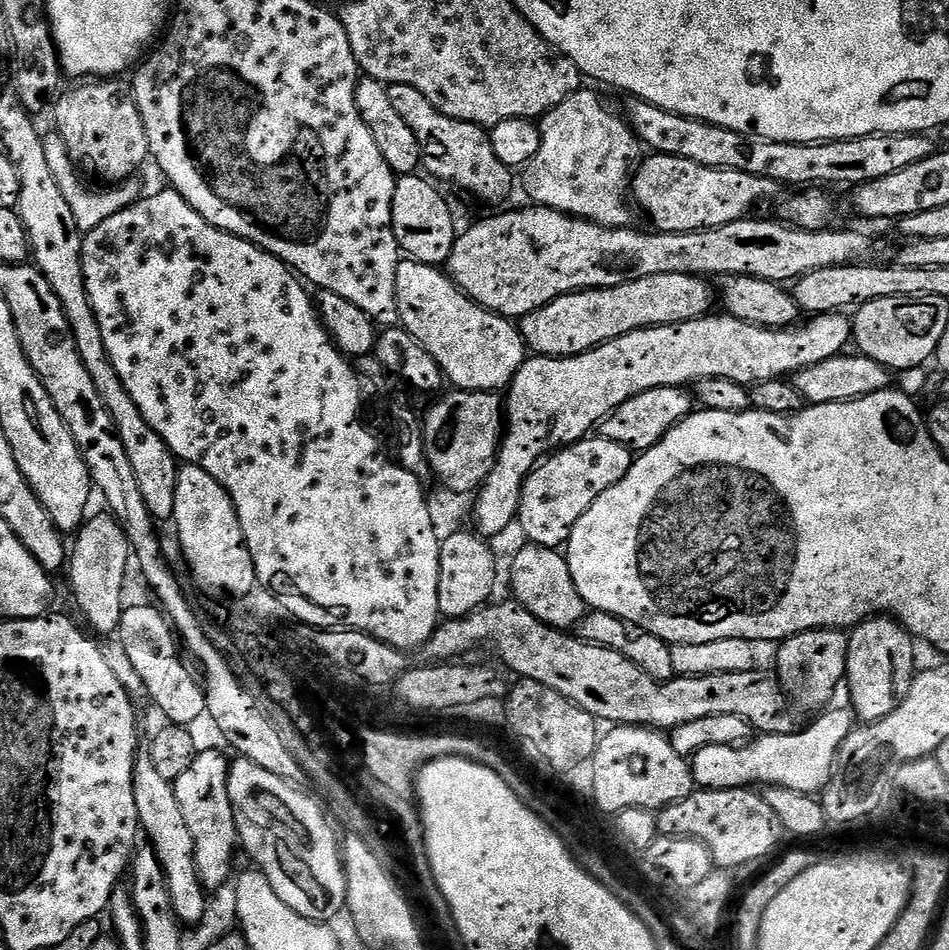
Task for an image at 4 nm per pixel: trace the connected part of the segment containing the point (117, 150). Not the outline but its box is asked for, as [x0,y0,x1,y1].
[54,78,150,182]

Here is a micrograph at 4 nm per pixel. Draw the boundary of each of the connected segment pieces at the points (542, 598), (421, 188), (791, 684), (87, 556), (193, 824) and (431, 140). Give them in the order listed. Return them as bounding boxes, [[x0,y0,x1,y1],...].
[[512,543,586,630],[392,174,458,266],[774,628,849,713],[66,514,133,638],[174,751,238,889],[388,84,514,204]]

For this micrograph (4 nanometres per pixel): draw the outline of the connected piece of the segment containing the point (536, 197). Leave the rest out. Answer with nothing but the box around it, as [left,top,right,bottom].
[523,90,642,228]

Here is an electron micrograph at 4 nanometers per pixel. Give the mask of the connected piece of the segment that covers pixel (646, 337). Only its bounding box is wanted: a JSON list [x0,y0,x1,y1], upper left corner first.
[474,312,852,538]

